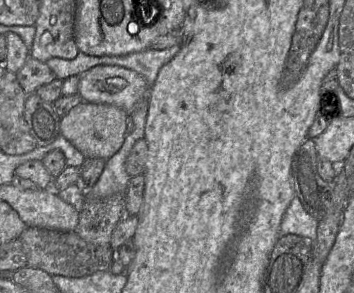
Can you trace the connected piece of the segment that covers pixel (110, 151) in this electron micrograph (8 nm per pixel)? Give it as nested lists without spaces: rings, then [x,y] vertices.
[[[82,101],[61,117],[60,131],[86,158],[102,158],[107,161],[122,146],[127,122],[128,114],[121,108]]]

